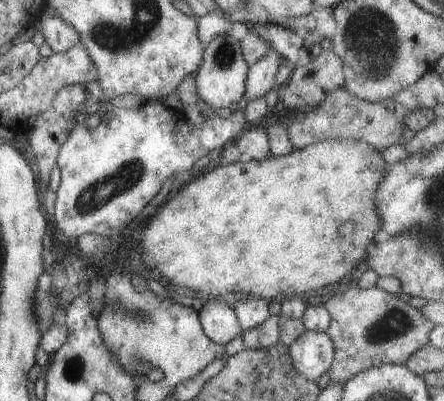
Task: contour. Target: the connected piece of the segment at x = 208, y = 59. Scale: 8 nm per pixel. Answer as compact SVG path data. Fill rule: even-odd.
M230 33L212 37L212 41L205 42L200 65L193 74L196 97L207 104L212 113L218 114L221 109L228 109L232 103L236 103L243 96L247 69L248 65L242 57L236 37Z

